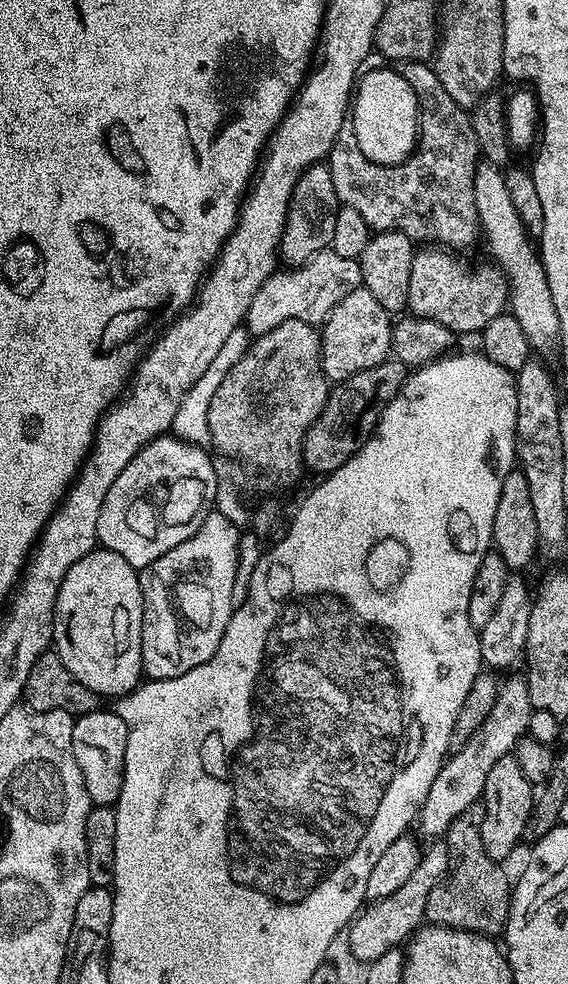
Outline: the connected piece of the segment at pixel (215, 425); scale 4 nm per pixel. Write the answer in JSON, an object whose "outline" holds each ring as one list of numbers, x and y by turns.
{"outline":[[284,320,266,334,257,336,251,341,245,354,235,363,234,368,226,374,226,378,223,379,222,384,215,391,208,412,211,447,214,446,222,455,229,456,229,461,235,462,234,460,237,460,238,463,245,464,246,467,253,468,254,471,261,472,262,475,269,476,272,480,281,480,284,484,292,484,300,475,305,475,304,435,308,433,309,426,315,422,318,414,324,409,324,403,328,401,329,391,330,382,324,376,322,362,320,361,320,333,317,325,307,324,301,320]]}

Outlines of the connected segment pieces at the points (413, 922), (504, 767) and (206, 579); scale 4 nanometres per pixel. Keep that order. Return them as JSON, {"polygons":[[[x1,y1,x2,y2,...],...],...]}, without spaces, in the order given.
{"polygons":[[[432,842,418,862,418,870,410,874,410,879,404,885,398,886,394,894,369,903,348,925,348,952,356,960,361,960,364,966,373,964,382,954,397,951,411,937,417,928,425,923,426,902,430,898,430,890,437,880,444,877,448,868,448,846,443,842]],[[509,754,494,762,486,778,482,803,486,810,486,818,482,818,482,846,486,846,486,854,491,860,504,862,515,850,516,843,524,840,526,822,534,803,534,786,526,774,522,774,522,766,518,766,515,755]],[[217,510,209,511,186,542,178,542,174,550,166,550,162,558,140,572,144,599,142,662,148,680,186,674,218,650,237,603,234,578,238,574,241,535,241,529,229,518]]]}

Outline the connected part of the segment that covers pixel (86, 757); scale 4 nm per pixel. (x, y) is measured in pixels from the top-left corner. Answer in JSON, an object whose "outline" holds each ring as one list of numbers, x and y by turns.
{"outline":[[97,710,84,716,75,717,72,726,72,753,82,770,86,790,93,805,112,806,122,794,124,781,124,759,126,758,126,738,128,727,119,711,104,712]]}

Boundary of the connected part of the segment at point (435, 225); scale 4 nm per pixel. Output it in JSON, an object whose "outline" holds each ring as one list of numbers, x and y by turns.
{"outline":[[405,63,402,72,413,87,414,94,417,95,419,132,415,151,401,164,388,167,372,166,368,168,368,176,352,176,352,154,354,156,356,147,355,132,352,129,351,119,344,119,342,130,338,130,338,138,326,161,330,178,334,178,337,201,345,208,358,210,358,214,366,218,369,228,376,232,401,232,410,237,413,242,431,242,448,250,468,248,482,236,474,200,474,176,480,148,476,145,472,121,469,113,460,108,458,102,450,98,450,94,446,94,442,82,438,82,435,71,427,63]]}

